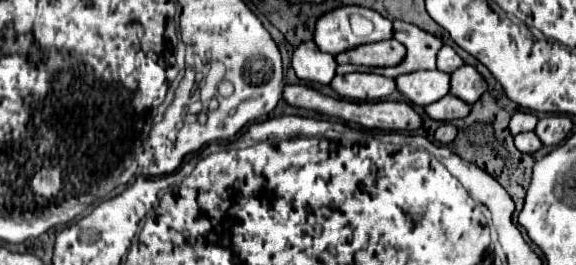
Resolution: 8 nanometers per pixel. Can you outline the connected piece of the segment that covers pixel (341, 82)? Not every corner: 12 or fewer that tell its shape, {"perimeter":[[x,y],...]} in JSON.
{"perimeter":[[373,73],[337,75],[343,99],[379,101],[397,91],[395,79]]}

